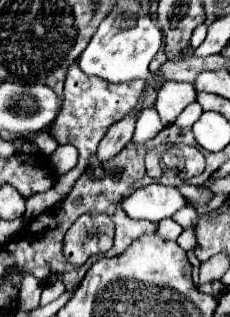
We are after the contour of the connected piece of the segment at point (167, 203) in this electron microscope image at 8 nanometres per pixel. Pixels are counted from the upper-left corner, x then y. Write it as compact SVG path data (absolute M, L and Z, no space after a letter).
M146 185L130 193L122 209L130 219L144 219L152 223L160 223L166 217L172 217L178 209L186 205L186 199L176 187L166 185Z

